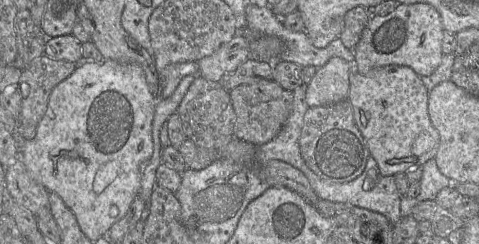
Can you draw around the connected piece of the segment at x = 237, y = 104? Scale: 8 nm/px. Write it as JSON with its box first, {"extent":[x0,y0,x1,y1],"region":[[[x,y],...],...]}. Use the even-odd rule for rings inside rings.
{"extent":[229,80,293,146],"region":[[[273,80],[239,85],[229,91],[229,96],[235,113],[234,137],[255,146],[269,142],[279,133],[289,117],[292,108],[293,92],[283,89]]]}

